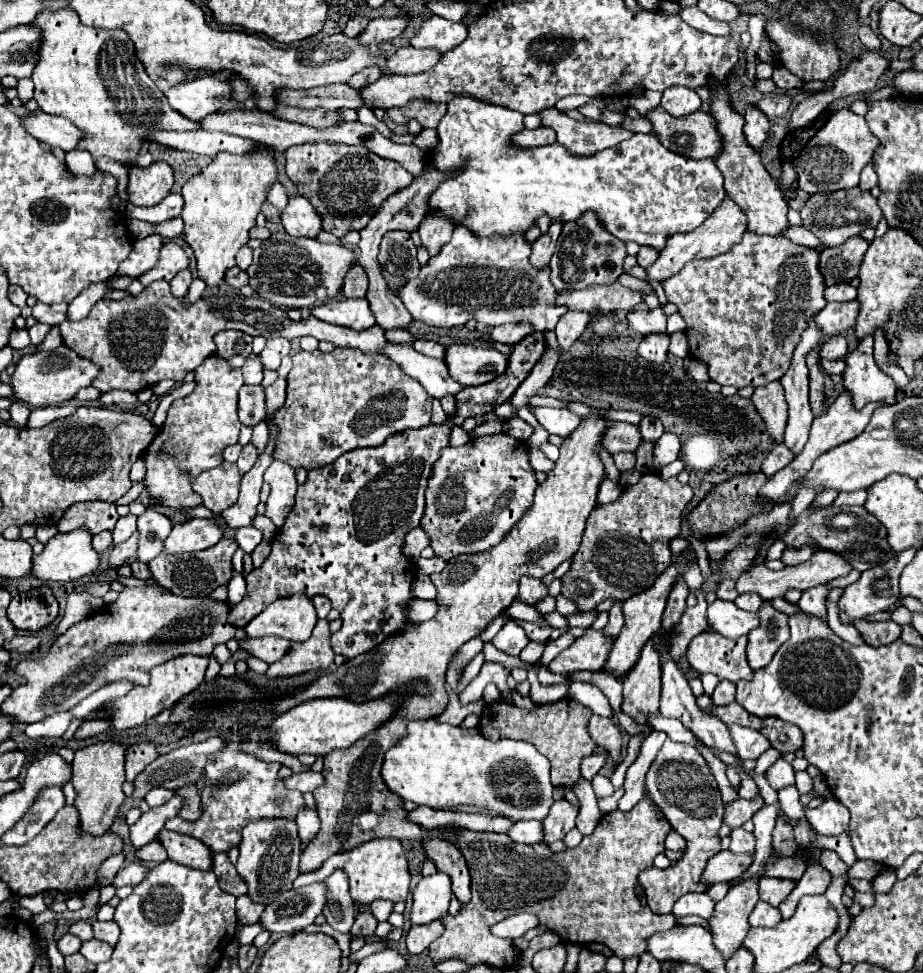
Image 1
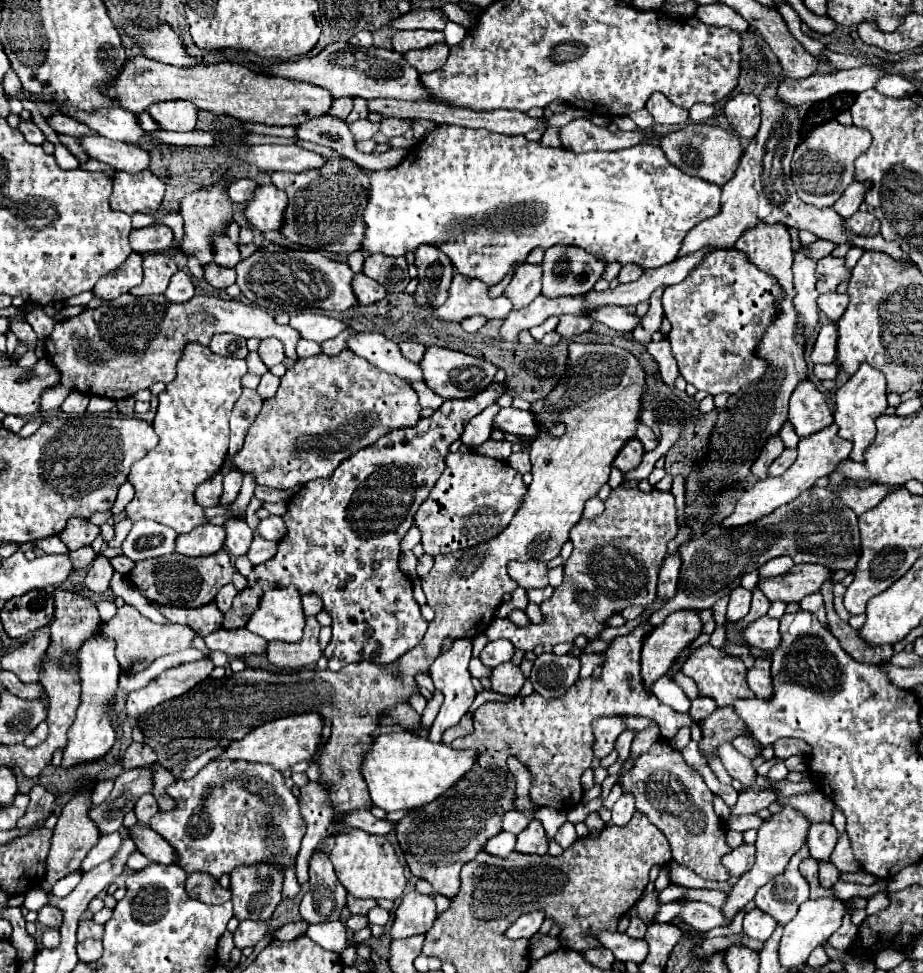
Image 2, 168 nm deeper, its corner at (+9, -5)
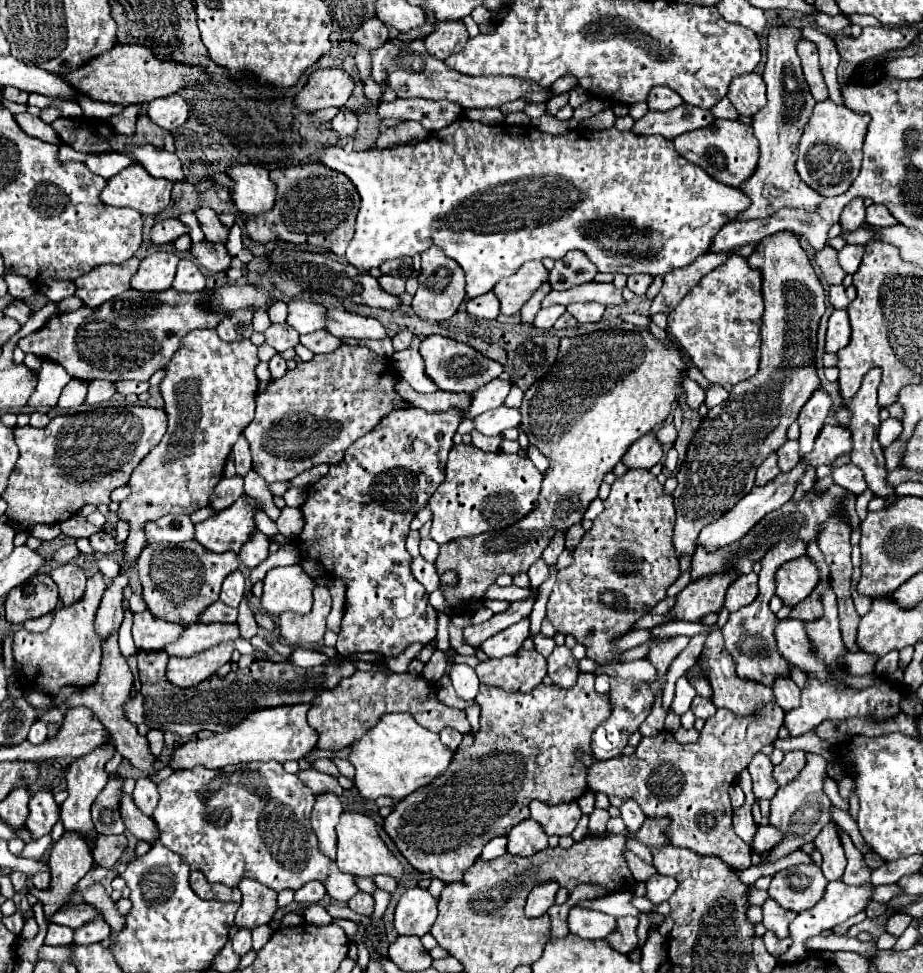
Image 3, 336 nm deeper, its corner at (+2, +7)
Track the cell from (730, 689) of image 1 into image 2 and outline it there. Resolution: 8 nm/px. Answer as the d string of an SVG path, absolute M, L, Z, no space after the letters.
M699 696L699 698L695 698L695 700L691 702L689 716L691 716L691 720L701 722L701 720L703 720L703 718L707 718L707 716L709 716L709 714L711 714L715 708L717 708L717 706L715 706L715 700Z

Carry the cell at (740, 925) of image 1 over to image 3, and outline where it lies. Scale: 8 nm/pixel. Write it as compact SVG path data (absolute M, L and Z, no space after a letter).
M808 752L806 754L806 766L798 774L798 778L794 778L788 786L778 788L776 796L770 800L772 802L770 816L768 816L770 826L776 826L780 832L784 832L784 838L766 854L764 864L776 862L778 858L784 858L784 856L800 850L802 844L812 842L818 836L818 832L822 830L822 826L830 822L830 814L828 814L830 800L822 790L822 776L826 774L826 764L828 762L824 760L824 756Z

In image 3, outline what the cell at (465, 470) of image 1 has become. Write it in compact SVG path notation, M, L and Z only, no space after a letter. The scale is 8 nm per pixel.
M454 446L446 462L446 478L438 492L430 496L428 508L432 510L430 538L438 544L446 544L454 538L484 534L506 528L526 512L534 510L542 474L530 458L508 452L484 452L476 446Z

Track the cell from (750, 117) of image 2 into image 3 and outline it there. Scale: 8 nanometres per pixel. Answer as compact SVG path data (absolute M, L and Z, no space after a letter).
M758 74L738 76L730 82L728 100L734 104L742 118L752 118L766 106L766 84Z

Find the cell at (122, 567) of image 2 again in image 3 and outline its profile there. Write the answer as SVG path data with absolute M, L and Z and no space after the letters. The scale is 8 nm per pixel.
M104 530L98 534L92 534L88 540L90 540L90 546L94 548L94 552L100 552L100 554L122 552L122 548L124 548L124 542L118 542L114 536L106 534Z

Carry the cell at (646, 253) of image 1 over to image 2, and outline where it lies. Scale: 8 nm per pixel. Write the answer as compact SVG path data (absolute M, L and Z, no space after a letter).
M627 264L621 268L619 272L619 284L627 284L627 282L635 282L639 280L643 274L643 268L639 268L637 264Z

